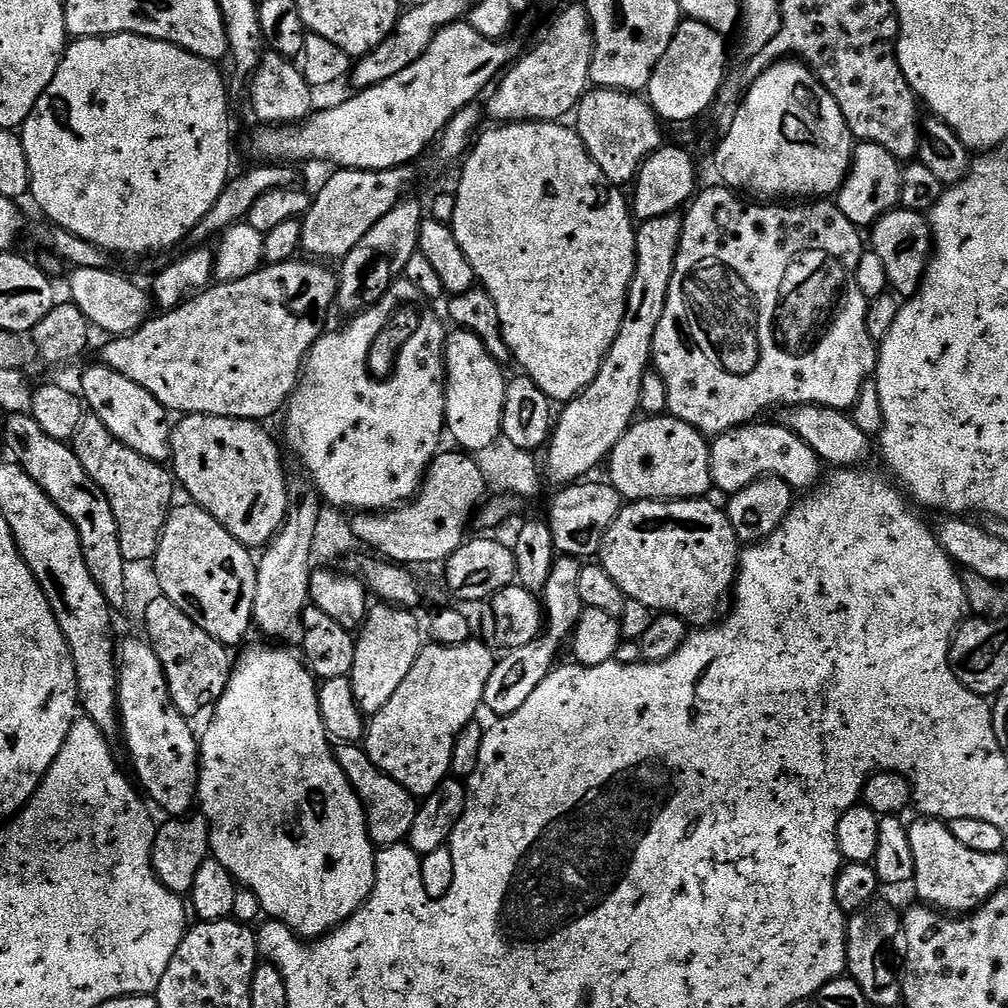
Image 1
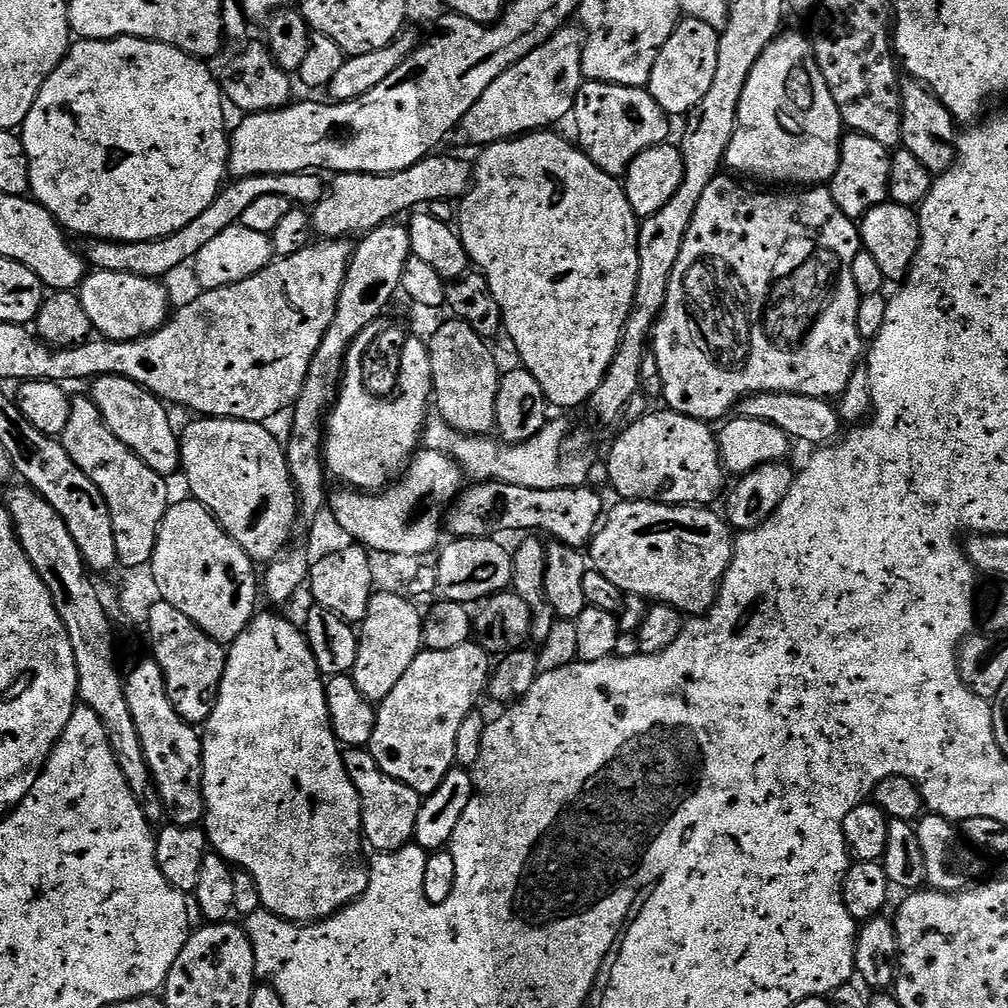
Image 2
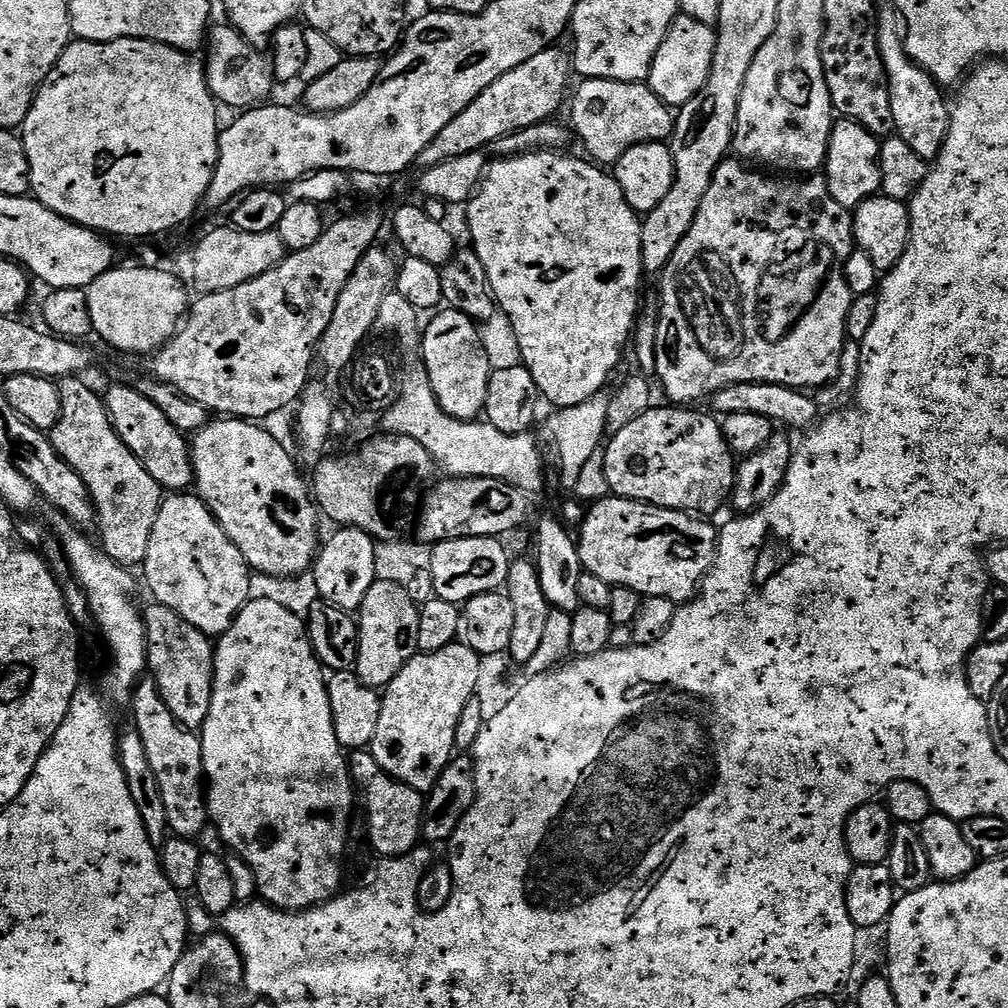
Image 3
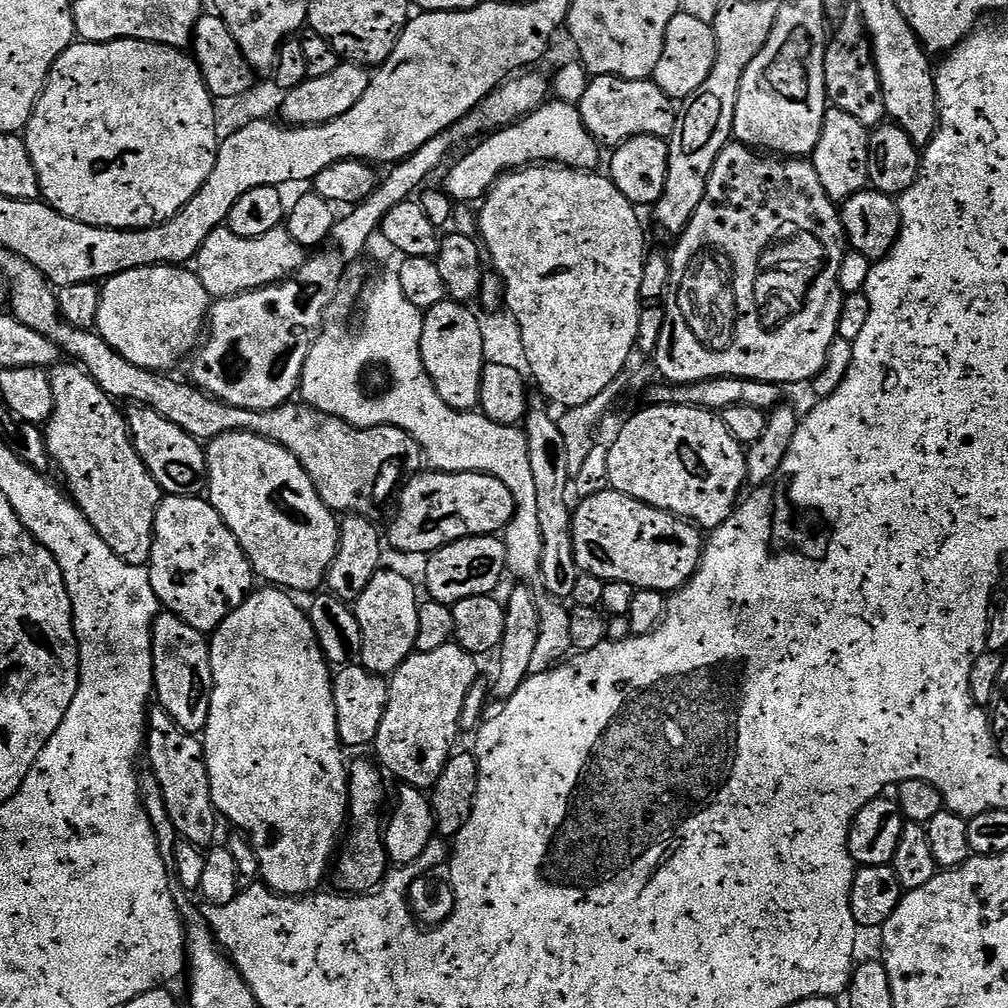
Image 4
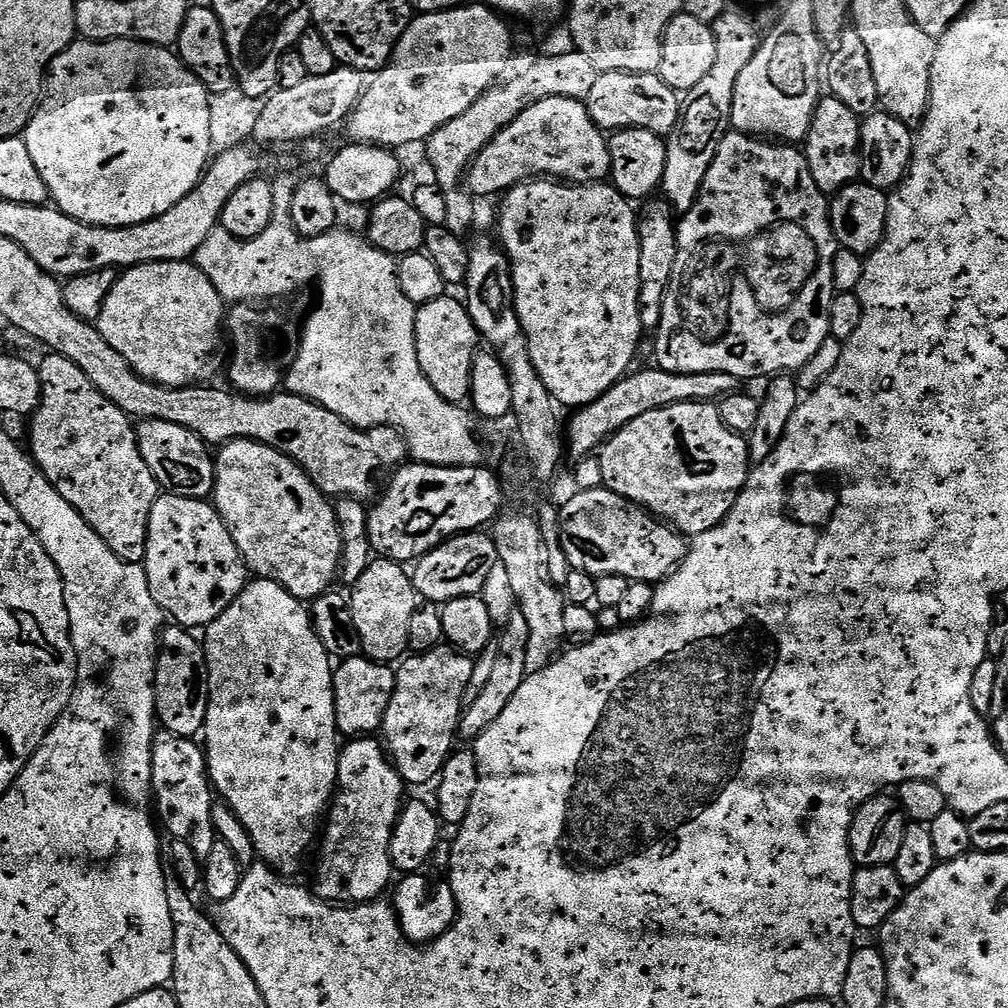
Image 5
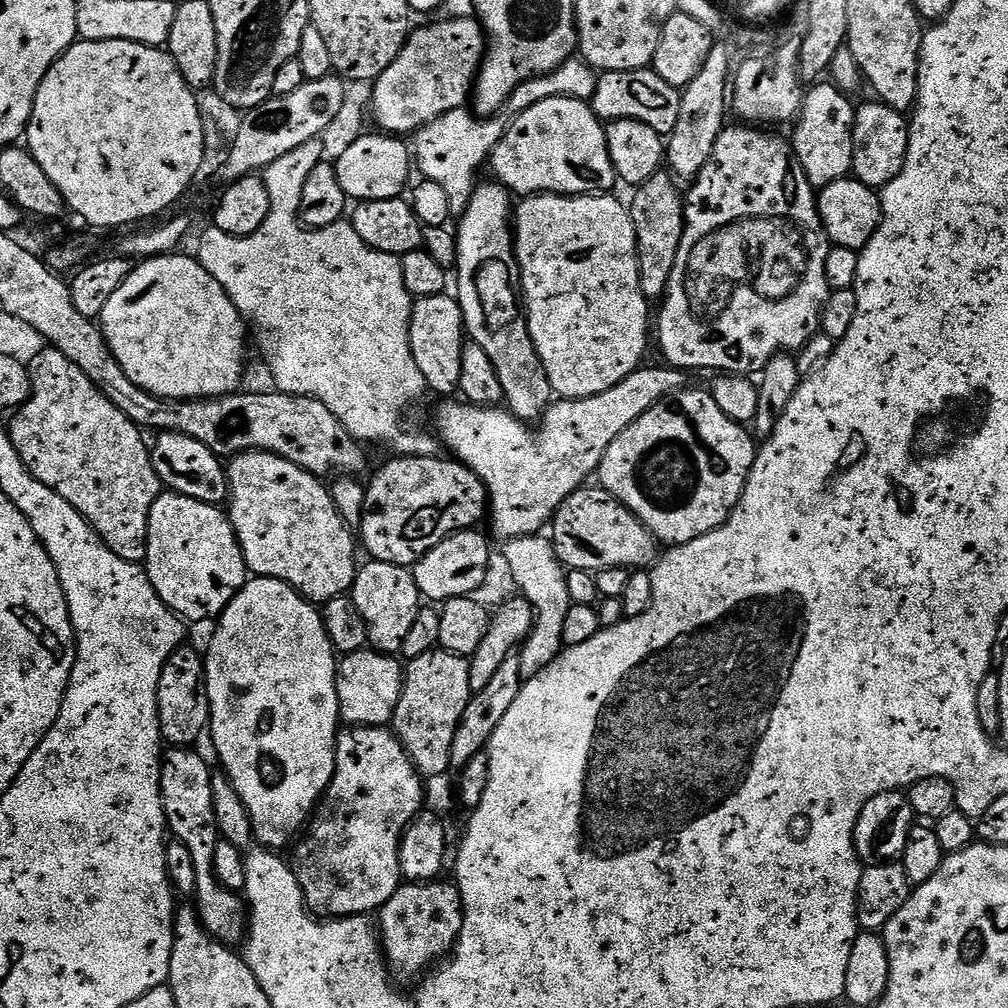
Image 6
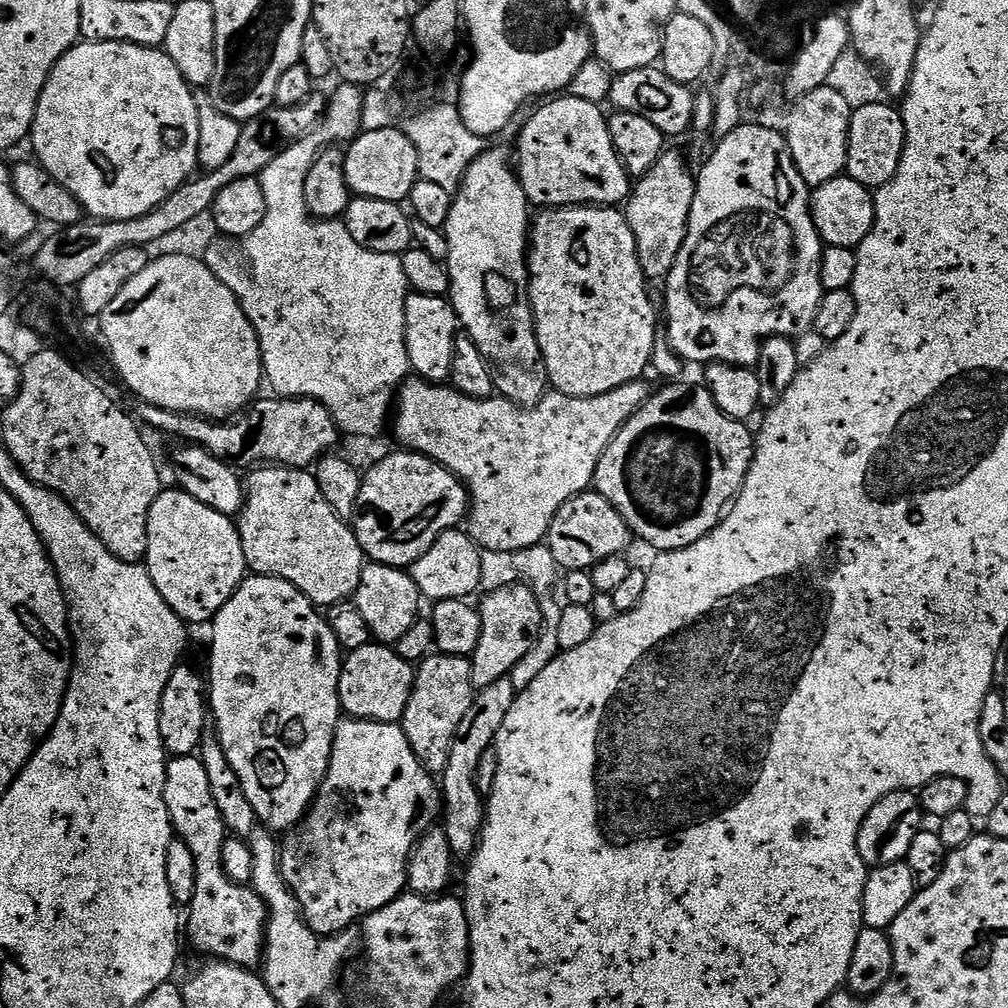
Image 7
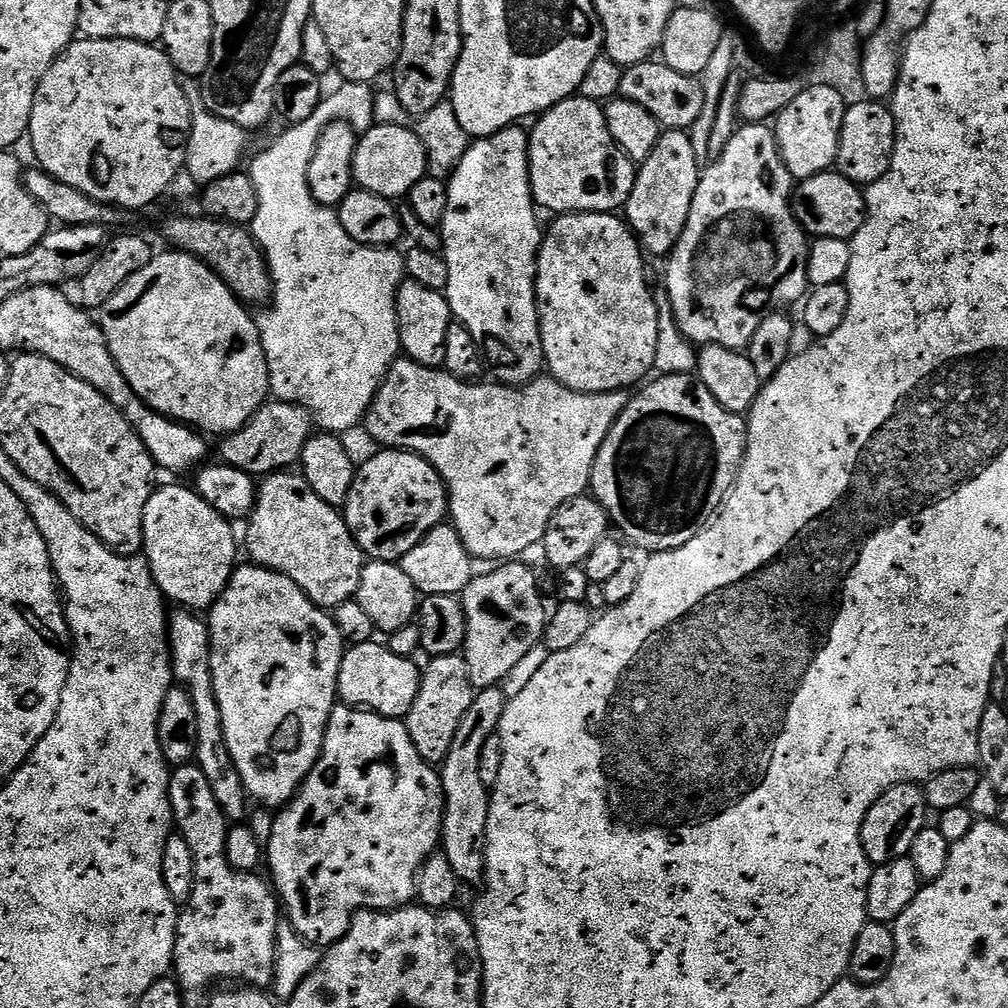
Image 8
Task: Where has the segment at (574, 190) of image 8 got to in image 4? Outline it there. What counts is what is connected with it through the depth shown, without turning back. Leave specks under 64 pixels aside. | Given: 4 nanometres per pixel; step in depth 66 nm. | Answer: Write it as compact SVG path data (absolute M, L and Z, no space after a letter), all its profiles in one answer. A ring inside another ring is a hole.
M553 99L508 127L485 135L479 143L469 147L464 152L468 153L449 170L442 188L453 202L464 206L472 202L468 200L483 201L491 192L492 185L501 176L513 170L547 164L561 168L577 168L580 172L599 169L600 151L601 145L582 122L579 107Z

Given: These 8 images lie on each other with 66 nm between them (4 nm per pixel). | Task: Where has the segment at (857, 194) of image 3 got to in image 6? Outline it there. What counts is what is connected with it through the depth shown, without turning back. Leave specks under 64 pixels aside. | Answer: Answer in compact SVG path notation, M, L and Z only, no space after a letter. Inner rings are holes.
M816 82L807 89L790 143L813 189L830 186L830 182L843 180L852 171L856 108L848 100L851 99L831 82Z

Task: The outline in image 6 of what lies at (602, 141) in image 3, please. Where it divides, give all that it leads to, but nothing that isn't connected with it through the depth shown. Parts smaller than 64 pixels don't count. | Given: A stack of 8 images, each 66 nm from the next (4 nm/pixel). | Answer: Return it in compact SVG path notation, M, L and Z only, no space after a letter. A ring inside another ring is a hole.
M651 67L635 68L633 72L603 73L596 81L590 103L601 121L637 120L662 134L670 134L678 122L681 95L681 89L670 86Z

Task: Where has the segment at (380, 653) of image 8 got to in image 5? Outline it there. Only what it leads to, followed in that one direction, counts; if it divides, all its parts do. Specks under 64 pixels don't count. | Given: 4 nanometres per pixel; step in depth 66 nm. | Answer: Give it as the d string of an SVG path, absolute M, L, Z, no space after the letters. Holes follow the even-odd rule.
M349 656L335 665L332 674L334 686L334 714L336 730L344 738L368 738L384 726L386 710L396 689L396 674L389 665L369 660L367 656Z

